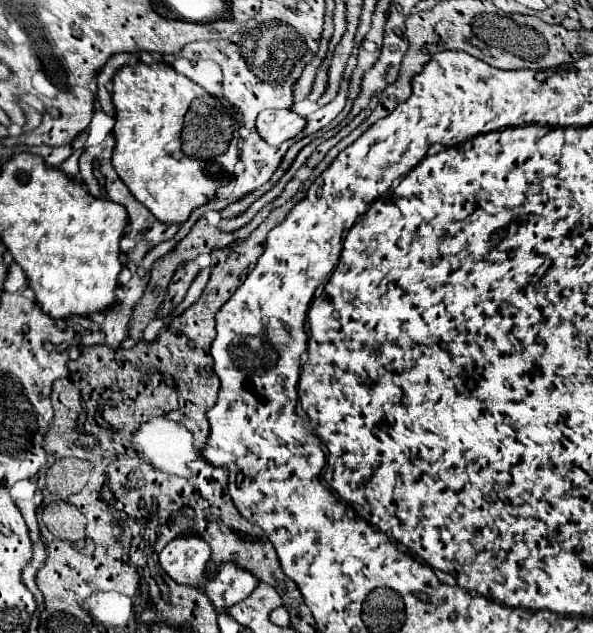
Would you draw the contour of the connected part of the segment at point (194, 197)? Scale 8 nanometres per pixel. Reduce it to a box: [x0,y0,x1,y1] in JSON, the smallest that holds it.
[113,62,231,224]

